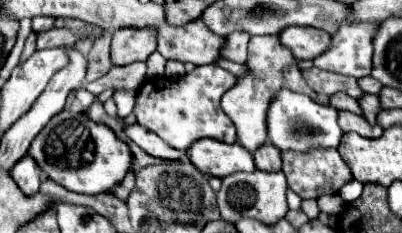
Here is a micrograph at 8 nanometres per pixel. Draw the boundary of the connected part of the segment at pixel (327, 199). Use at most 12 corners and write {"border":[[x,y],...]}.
{"border":[[340,195],[318,197],[321,212],[341,216],[348,205]]}

